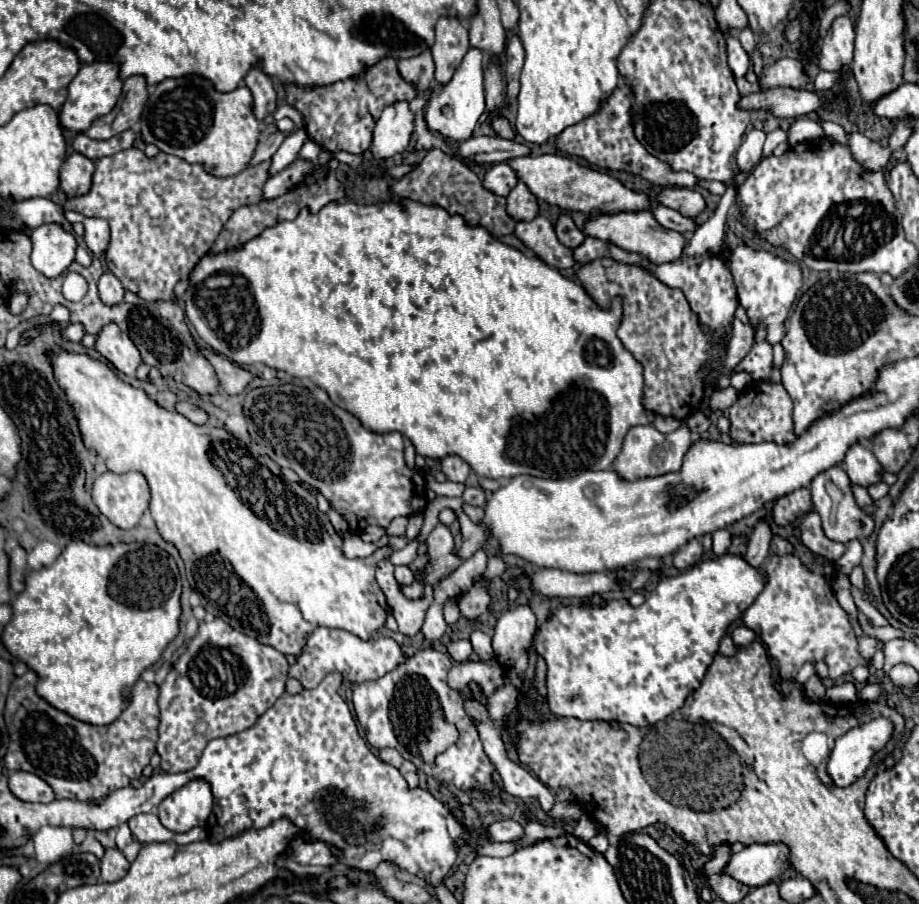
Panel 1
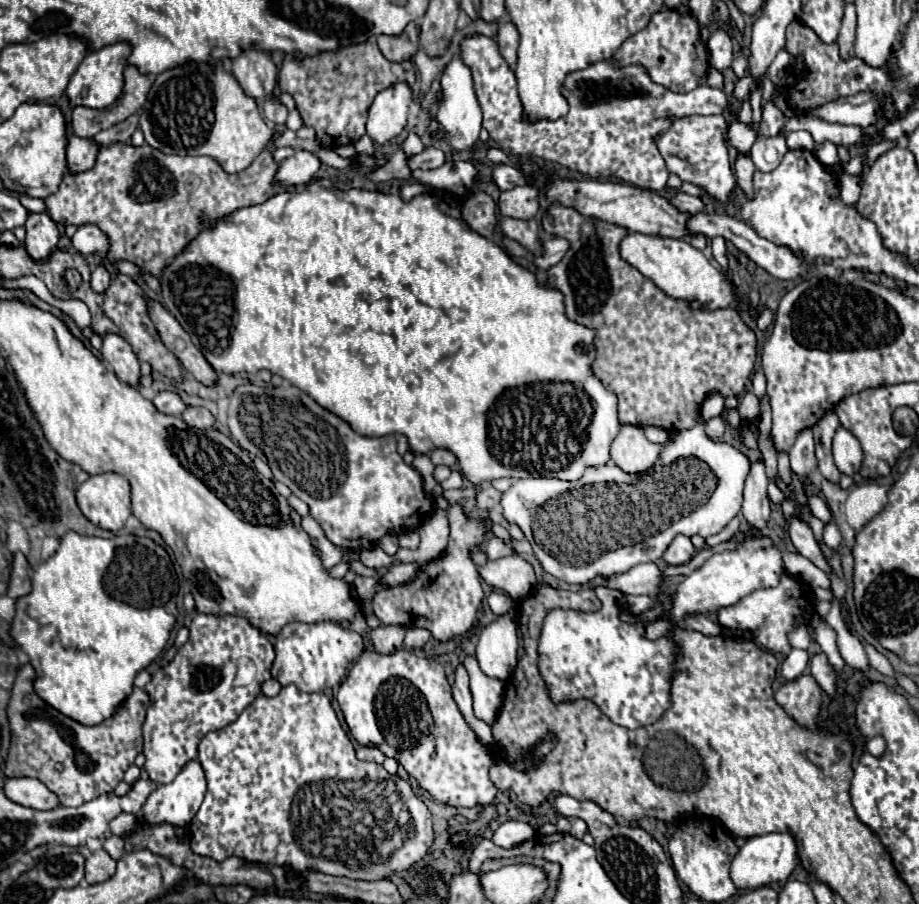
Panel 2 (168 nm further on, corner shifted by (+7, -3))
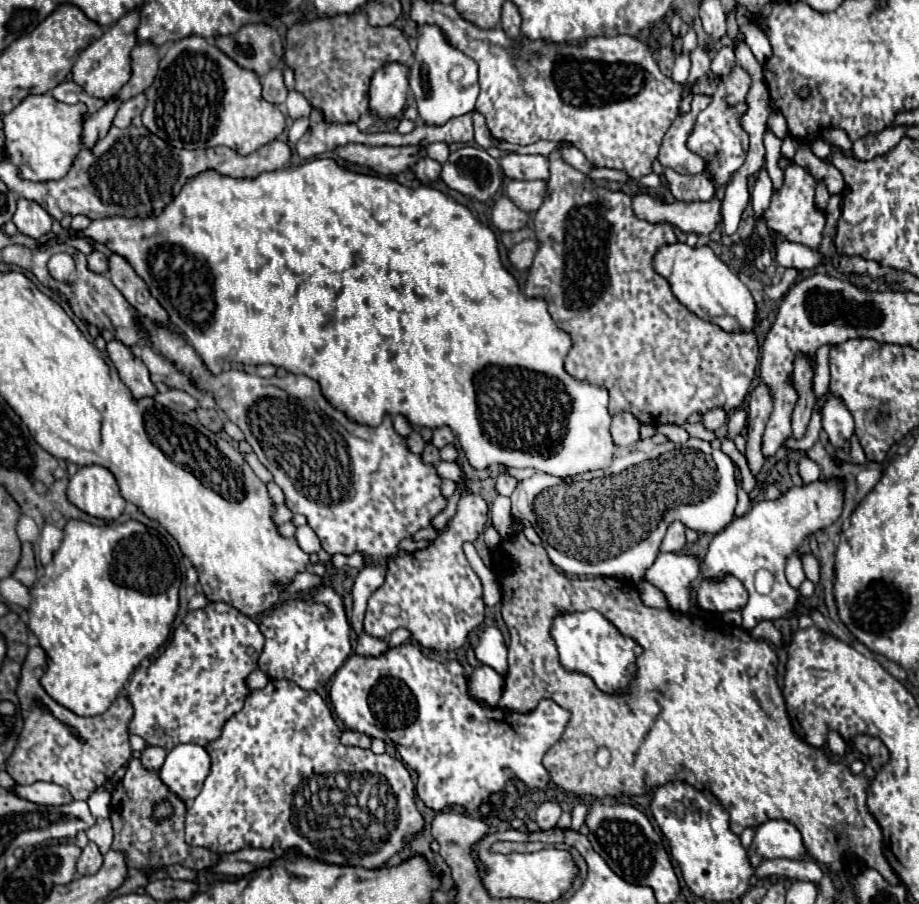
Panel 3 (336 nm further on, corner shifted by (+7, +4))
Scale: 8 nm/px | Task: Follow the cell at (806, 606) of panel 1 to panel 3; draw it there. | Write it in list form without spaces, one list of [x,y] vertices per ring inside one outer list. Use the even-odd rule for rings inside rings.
[[[704,577],[696,587],[696,603],[704,611],[724,613],[744,607],[746,601],[748,593],[736,577],[724,577],[722,581],[710,581]]]

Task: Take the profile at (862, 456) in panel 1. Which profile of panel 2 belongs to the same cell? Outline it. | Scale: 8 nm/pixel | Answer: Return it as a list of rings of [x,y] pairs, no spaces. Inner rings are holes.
[[[840,426],[836,430],[832,450],[834,450],[834,462],[838,470],[846,476],[854,476],[862,466],[862,448],[858,440],[846,428]]]

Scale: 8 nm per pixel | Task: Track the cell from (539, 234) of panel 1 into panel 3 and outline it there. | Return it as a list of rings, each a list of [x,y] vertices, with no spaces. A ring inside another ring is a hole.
[[[502,195],[502,197],[494,203],[494,207],[492,207],[492,223],[494,223],[494,227],[500,229],[500,231],[518,231],[518,229],[526,227],[528,217],[530,217],[530,215],[528,215],[526,211],[518,209],[518,207],[510,201],[510,197],[506,197],[506,195]]]

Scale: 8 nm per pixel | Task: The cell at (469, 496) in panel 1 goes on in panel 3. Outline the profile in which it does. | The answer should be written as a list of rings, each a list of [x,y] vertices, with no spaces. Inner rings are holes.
[[[500,473],[498,475],[498,481],[496,481],[496,491],[500,495],[512,495],[512,491],[516,489],[516,485],[518,485],[518,479],[516,477],[512,477],[508,473]]]

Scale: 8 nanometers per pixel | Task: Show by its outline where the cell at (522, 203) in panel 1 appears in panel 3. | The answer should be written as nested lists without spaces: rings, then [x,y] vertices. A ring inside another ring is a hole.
[[[510,181],[506,195],[526,213],[536,213],[546,197],[546,181]]]

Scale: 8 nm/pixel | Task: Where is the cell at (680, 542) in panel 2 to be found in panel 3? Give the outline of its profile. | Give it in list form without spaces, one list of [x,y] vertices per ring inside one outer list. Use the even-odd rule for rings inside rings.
[[[674,521],[668,525],[666,537],[662,541],[660,551],[670,551],[670,553],[678,553],[684,545],[686,545],[686,537],[684,537],[684,525],[680,521]]]

